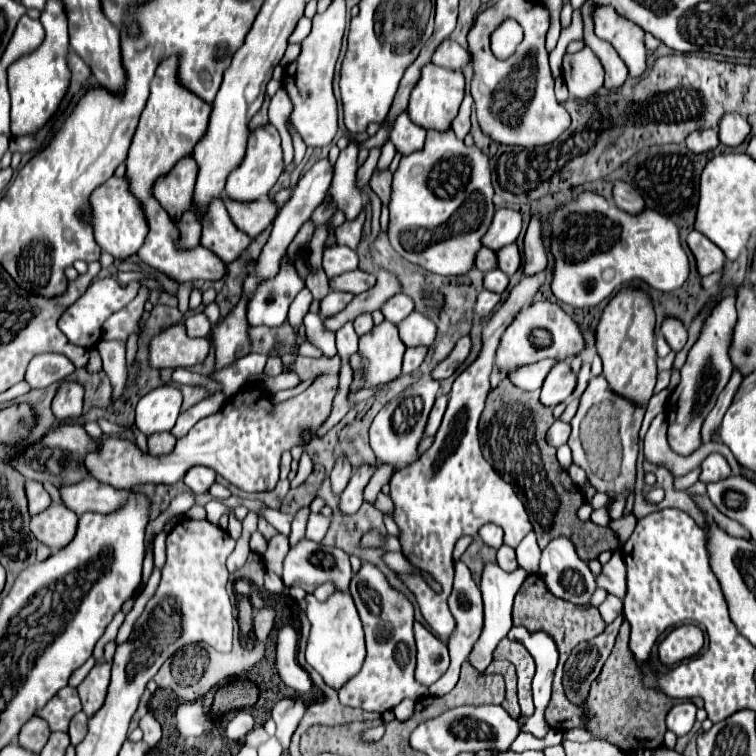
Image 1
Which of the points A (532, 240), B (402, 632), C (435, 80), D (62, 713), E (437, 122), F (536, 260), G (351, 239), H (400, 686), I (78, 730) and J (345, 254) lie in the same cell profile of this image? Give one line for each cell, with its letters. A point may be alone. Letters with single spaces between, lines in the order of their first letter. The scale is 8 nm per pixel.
A F
B H
C E
D
G
I
J

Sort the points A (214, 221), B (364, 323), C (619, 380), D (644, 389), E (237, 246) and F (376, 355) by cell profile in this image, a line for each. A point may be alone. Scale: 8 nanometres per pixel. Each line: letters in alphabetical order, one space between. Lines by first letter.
A E
B
C D
F

